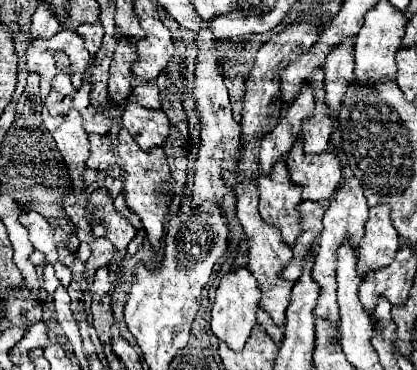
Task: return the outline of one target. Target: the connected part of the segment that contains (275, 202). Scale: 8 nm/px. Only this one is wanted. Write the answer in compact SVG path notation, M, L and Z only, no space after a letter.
M285 160L277 162L275 170L269 176L259 176L259 194L261 218L281 232L283 244L287 244L289 248L295 246L301 234L297 212L301 190L299 186L291 184Z

